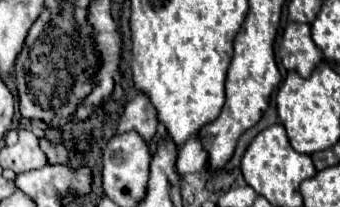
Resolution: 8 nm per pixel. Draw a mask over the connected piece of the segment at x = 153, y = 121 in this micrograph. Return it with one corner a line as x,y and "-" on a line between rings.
139,92
133,100
129,100
125,104
117,134
135,130
149,142
153,138
153,134
155,134
155,128
157,128
157,110
151,104
149,96

